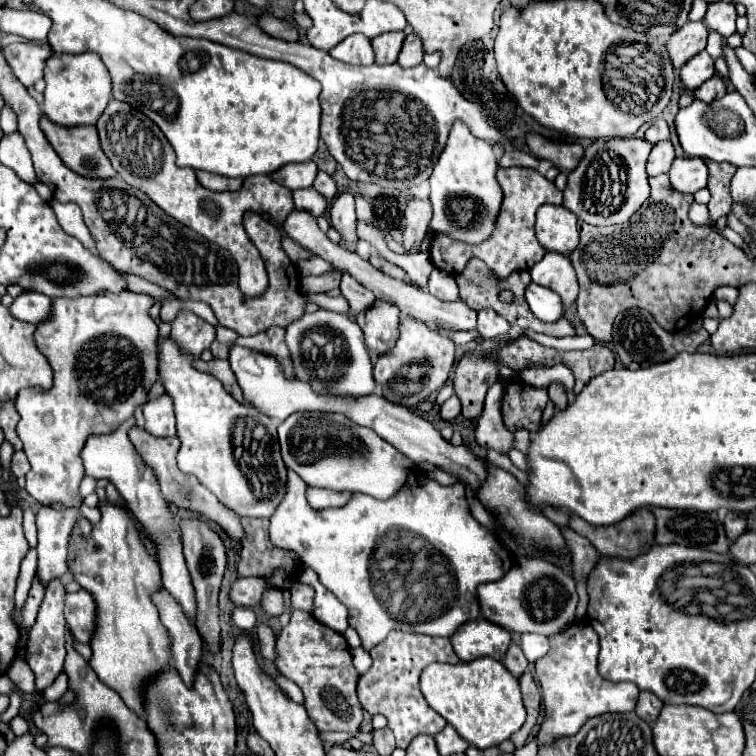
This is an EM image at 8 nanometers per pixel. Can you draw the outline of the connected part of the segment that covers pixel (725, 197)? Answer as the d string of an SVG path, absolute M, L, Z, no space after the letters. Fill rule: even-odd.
M708 159L704 160L709 171L709 185L707 185L707 189L711 193L707 207L711 222L715 225L716 220L725 214L729 214L731 211L730 183L731 177L737 171L737 167L731 165L731 163L717 163Z

